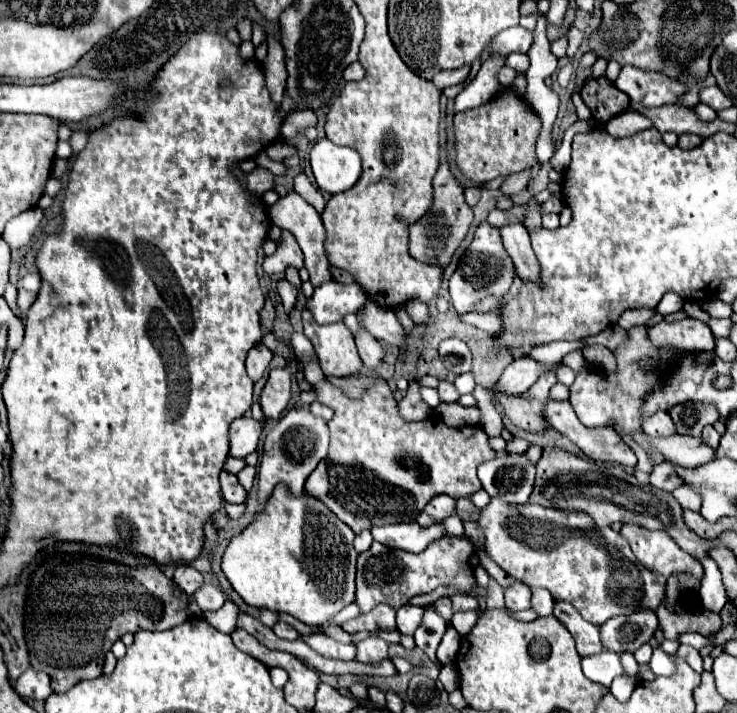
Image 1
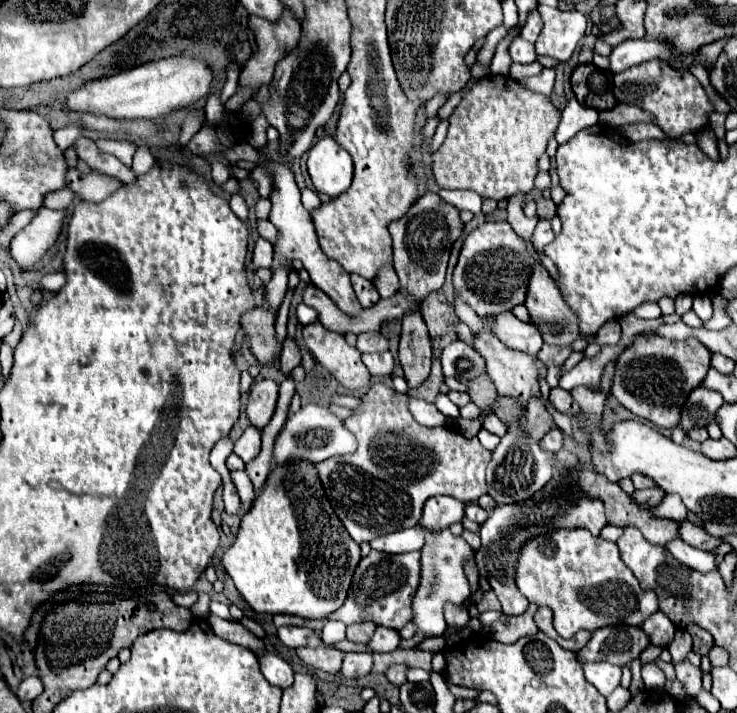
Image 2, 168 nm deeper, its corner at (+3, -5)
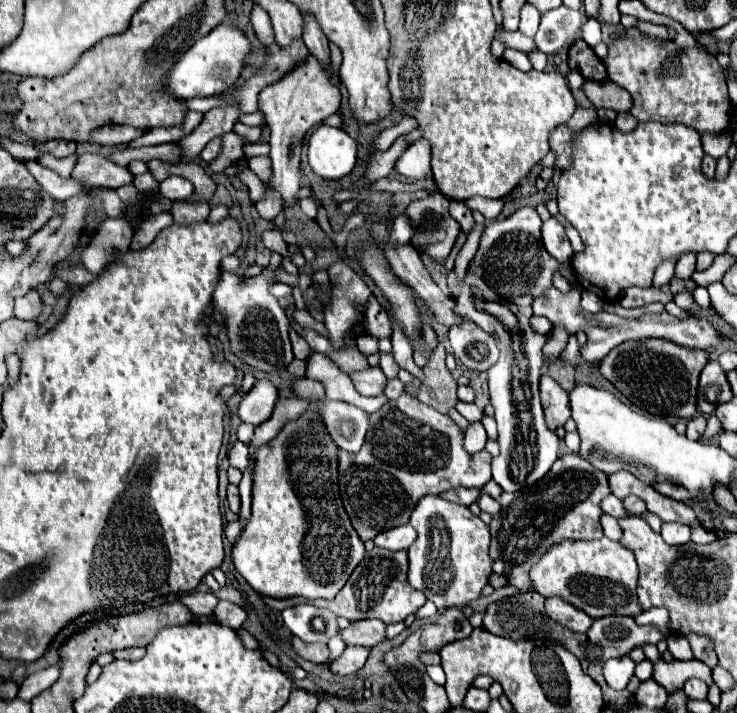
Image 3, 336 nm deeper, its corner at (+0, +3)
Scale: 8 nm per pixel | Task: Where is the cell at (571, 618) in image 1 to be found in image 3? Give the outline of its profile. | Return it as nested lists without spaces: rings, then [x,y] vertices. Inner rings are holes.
[[[547,598],[545,600],[545,616],[555,620],[557,624],[561,624],[563,628],[569,628],[579,634],[585,634],[593,624],[593,620],[585,612],[563,602],[561,598]]]

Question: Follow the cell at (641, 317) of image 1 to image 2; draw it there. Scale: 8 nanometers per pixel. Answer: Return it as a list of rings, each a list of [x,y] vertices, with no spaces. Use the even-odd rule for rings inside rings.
[[[644,302],[640,308],[634,310],[638,318],[660,318],[660,306],[656,302]]]

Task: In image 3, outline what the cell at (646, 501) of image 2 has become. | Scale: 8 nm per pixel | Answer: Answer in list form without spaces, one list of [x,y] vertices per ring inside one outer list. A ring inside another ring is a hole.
[[[627,496],[627,498],[623,500],[623,504],[625,504],[625,508],[627,508],[631,514],[643,514],[643,512],[647,512],[647,504],[645,504],[641,498],[637,498],[637,496]]]

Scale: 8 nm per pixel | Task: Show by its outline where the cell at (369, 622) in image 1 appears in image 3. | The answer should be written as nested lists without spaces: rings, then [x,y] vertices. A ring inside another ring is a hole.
[[[359,620],[351,622],[343,630],[343,638],[349,646],[365,646],[373,648],[385,638],[385,624],[381,620]]]

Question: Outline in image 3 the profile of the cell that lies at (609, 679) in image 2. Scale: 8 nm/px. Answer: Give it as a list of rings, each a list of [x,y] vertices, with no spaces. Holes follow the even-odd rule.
[[[621,656],[621,658],[613,658],[605,662],[603,676],[613,690],[623,690],[629,678],[633,676],[633,670],[635,670],[635,662],[629,656]]]

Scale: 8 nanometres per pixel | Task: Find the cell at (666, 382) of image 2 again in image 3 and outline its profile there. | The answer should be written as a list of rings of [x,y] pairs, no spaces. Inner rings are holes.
[[[663,338],[625,340],[615,346],[599,364],[599,372],[635,406],[659,414],[693,418],[697,412],[697,382],[703,366],[709,362],[707,350],[691,350]]]

